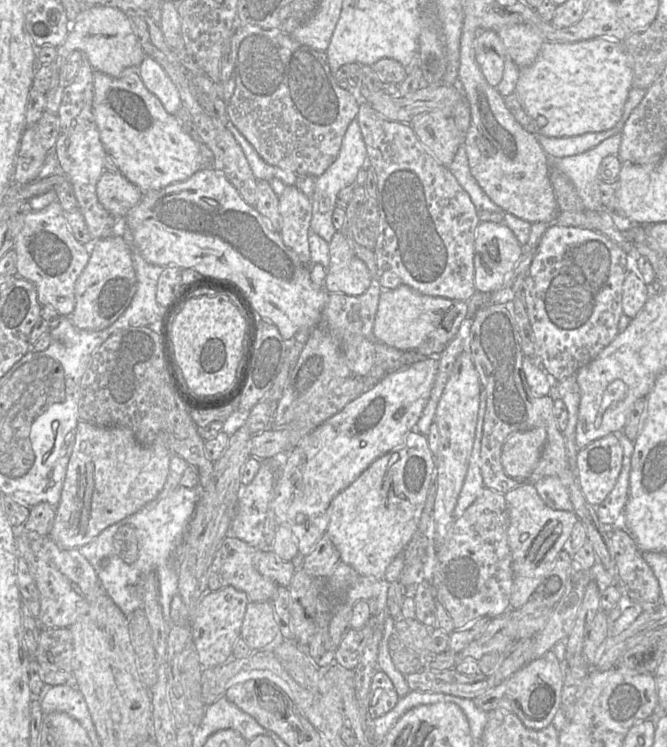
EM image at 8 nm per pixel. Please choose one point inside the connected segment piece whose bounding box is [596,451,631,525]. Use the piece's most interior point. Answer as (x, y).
(609, 512)

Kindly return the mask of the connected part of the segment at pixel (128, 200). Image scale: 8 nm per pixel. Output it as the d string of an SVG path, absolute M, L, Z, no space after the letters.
M104 171L97 182L100 204L117 219L125 219L142 199L143 192L119 172Z

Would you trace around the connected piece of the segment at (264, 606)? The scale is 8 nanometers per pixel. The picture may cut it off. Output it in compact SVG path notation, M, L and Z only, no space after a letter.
M249 602L241 627L241 637L248 646L254 651L264 649L271 644L277 636L281 636L281 634L271 602Z

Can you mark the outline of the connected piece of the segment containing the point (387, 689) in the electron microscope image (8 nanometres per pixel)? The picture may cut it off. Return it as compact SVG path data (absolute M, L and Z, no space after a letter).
M378 669L374 674L369 692L368 715L374 720L392 710L400 696L385 672Z

